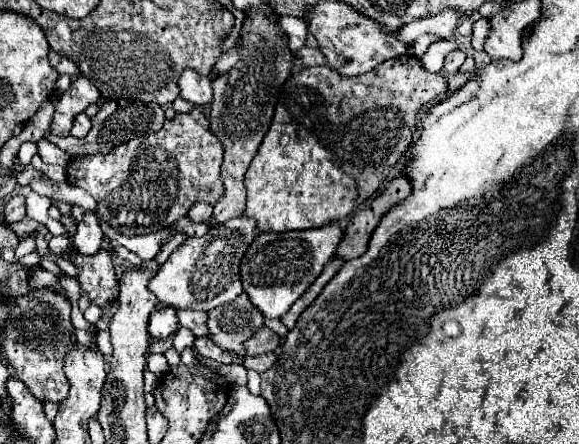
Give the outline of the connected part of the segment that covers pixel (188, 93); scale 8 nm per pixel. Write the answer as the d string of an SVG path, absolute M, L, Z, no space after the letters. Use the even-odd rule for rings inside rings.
M187 69L181 75L179 81L179 89L181 89L181 97L193 105L207 105L213 99L213 91L211 91L211 81L205 75L193 73L191 69Z

